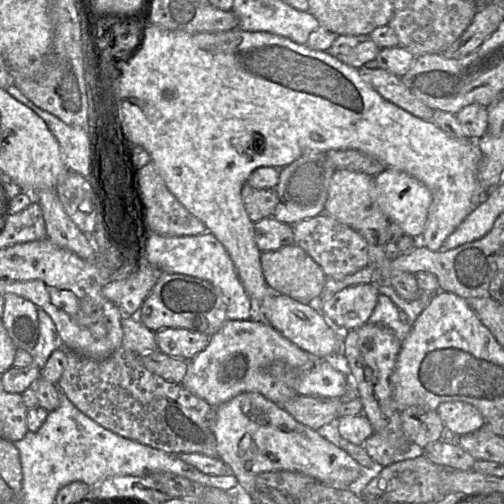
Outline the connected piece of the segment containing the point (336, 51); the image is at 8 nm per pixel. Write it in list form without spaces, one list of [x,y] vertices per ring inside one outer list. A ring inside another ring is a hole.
[[[338,35],[327,50],[333,57],[356,69],[374,60],[379,51],[369,35]]]

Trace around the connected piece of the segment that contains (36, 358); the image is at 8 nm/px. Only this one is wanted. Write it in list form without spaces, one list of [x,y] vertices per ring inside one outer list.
[[[40,307],[37,308],[39,320],[39,338],[35,347],[30,351],[33,361],[42,370],[50,355],[58,349],[63,349],[62,338],[51,317]]]

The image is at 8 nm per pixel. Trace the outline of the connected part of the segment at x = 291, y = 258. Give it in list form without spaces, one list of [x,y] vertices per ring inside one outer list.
[[[292,244],[276,251],[261,252],[260,262],[265,281],[272,293],[289,296],[304,304],[315,304],[317,302],[327,276],[302,248]]]

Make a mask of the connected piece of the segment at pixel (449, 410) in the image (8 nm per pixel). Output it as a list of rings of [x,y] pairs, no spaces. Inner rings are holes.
[[[444,402],[437,408],[437,413],[443,422],[449,437],[459,437],[481,429],[486,419],[473,405],[461,402]]]

